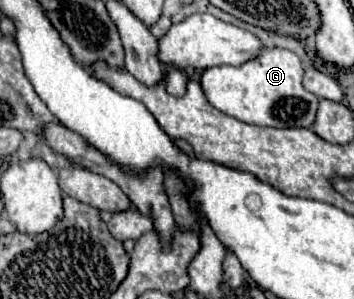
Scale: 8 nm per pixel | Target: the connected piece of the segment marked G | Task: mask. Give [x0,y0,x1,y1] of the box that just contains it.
[201,48,319,128]

